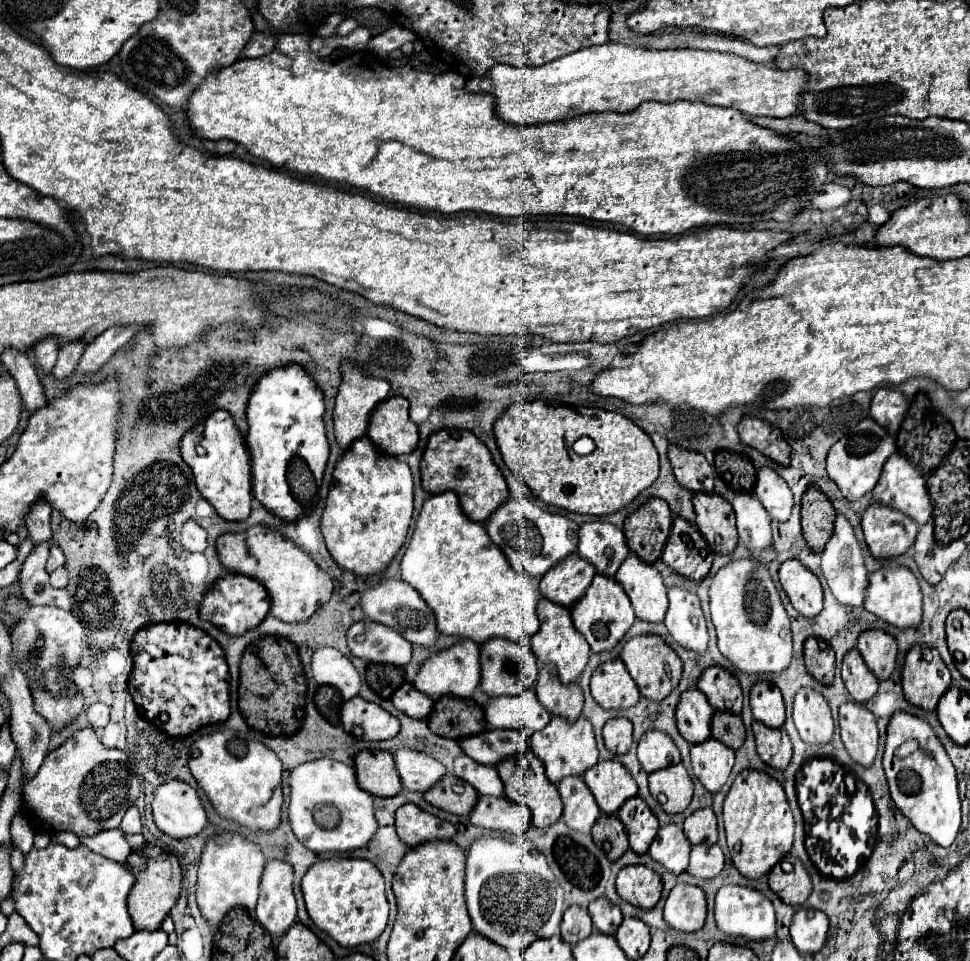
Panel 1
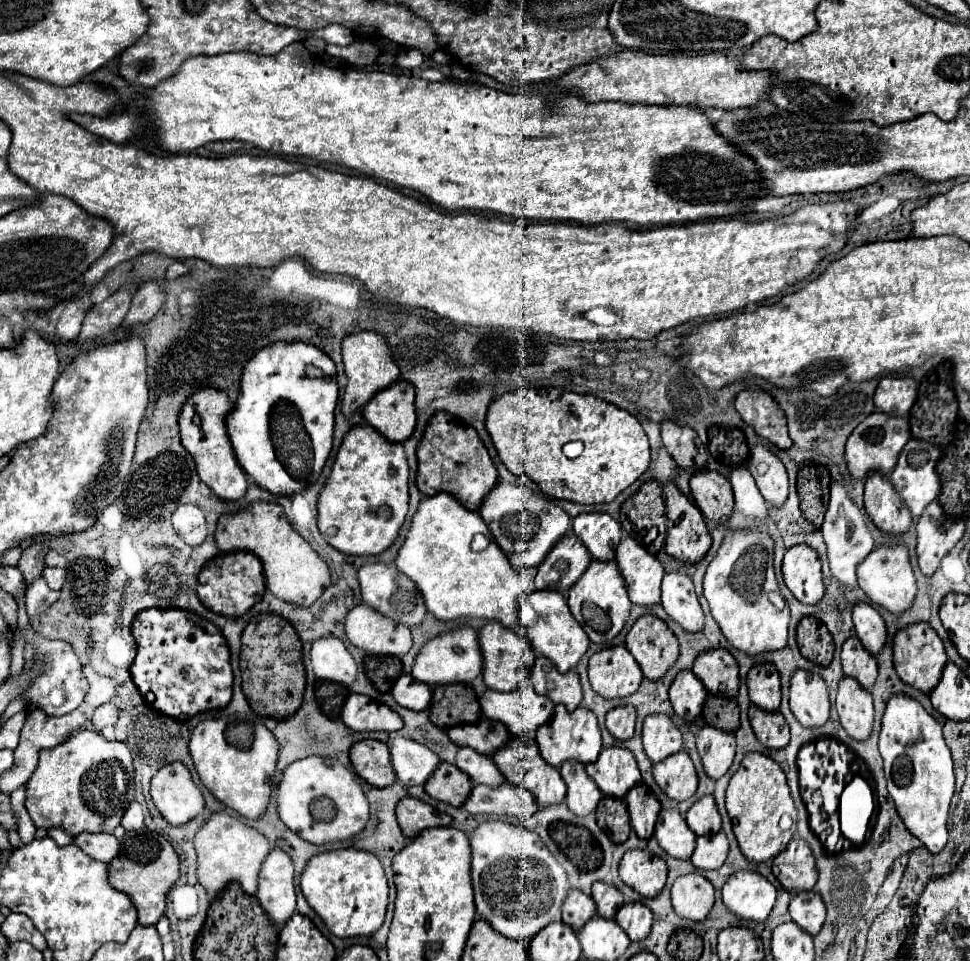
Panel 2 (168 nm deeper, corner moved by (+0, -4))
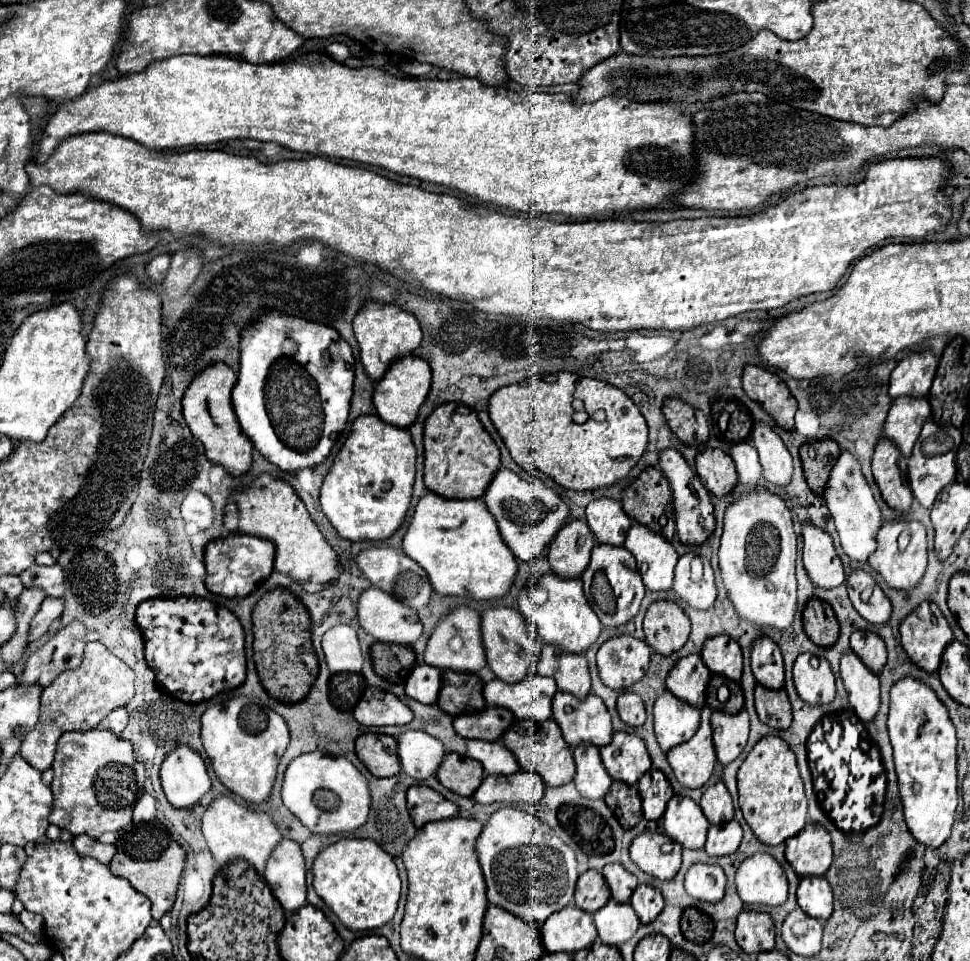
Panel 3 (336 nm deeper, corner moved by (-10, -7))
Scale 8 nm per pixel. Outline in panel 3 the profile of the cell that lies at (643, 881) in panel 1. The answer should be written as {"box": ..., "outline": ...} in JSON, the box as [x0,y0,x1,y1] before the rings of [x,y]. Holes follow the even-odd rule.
{"box":[631,833,681,881],"outline":[[[643,833],[631,843],[631,861],[647,875],[671,881],[681,867],[681,847],[675,845],[671,853],[661,853],[661,845],[669,843],[667,835]]]}

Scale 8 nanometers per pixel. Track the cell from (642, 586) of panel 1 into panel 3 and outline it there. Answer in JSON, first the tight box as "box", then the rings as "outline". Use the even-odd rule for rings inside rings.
{"box":[625,523,679,591],"outline":[[[633,523],[633,527],[627,531],[625,537],[625,549],[635,557],[639,575],[643,577],[643,585],[647,591],[669,591],[673,585],[673,569],[679,559],[677,551],[669,541],[665,541],[661,535],[655,535],[645,525]]]}

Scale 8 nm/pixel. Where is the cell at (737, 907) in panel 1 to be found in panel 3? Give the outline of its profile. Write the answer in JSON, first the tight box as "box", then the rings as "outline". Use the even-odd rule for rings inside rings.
{"box":[735,853,787,905],"outline":[[[757,853],[741,863],[735,885],[745,905],[783,905],[787,901],[787,877],[781,865],[767,853]]]}

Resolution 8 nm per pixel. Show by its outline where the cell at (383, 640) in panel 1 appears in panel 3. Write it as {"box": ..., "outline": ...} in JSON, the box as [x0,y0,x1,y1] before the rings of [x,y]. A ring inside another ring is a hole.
{"box":[357,587,423,647],"outline":[[[369,587],[361,593],[359,603],[357,603],[357,617],[359,617],[361,629],[365,633],[373,635],[375,641],[379,641],[379,643],[395,643],[395,645],[411,647],[423,633],[423,627],[421,627],[417,613],[413,609],[409,609],[407,605],[403,605],[395,597],[383,593],[381,589],[375,589],[375,587]]]}

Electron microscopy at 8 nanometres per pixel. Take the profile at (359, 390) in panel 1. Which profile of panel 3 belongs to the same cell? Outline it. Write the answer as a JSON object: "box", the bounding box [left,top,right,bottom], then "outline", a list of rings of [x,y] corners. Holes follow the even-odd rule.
{"box":[353,301,423,383],"outline":[[[371,301],[353,319],[353,335],[361,349],[361,363],[365,367],[365,373],[373,383],[377,383],[381,381],[381,377],[385,375],[385,369],[389,369],[393,361],[415,353],[415,349],[421,343],[423,333],[417,319],[411,313],[395,305],[379,305]]]}

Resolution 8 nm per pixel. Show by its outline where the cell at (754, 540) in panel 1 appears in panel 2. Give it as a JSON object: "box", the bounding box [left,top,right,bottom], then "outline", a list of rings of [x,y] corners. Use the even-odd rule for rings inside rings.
{"box":[729,464,767,522],"outline":[[[743,464],[743,466],[737,466],[735,470],[731,470],[729,480],[733,486],[737,510],[741,510],[745,516],[751,516],[751,518],[763,522],[767,518],[767,504],[759,492],[759,488],[755,486],[755,478],[747,470],[747,466]]]}

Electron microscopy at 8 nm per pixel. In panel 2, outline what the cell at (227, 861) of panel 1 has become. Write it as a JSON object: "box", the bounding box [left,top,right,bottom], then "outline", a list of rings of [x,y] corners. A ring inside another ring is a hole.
{"box":[195,812,271,900],"outline":[[[215,812],[197,830],[195,850],[197,850],[197,862],[199,862],[199,868],[197,868],[199,882],[205,886],[209,898],[213,900],[221,892],[221,886],[227,886],[229,882],[235,882],[235,880],[241,882],[241,886],[245,886],[247,894],[255,894],[259,868],[265,856],[269,854],[271,846],[265,834],[261,834],[259,830],[245,826],[239,818],[229,816],[227,812]]]}

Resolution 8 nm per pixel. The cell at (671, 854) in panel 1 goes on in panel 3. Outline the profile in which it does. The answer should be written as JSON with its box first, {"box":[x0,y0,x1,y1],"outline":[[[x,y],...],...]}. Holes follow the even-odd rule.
{"box":[663,797,709,849],"outline":[[[673,797],[663,815],[665,833],[685,849],[703,849],[709,823],[701,807],[689,797]]]}

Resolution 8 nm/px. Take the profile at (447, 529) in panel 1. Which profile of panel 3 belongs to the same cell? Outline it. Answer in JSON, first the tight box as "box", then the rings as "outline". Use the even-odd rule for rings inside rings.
{"box":[403,493,519,601],"outline":[[[435,493],[421,497],[421,501],[415,507],[413,521],[403,537],[403,553],[425,569],[433,585],[433,591],[443,597],[469,597],[475,601],[501,599],[509,593],[511,585],[515,583],[517,571],[519,571],[517,559],[511,553],[511,549],[505,545],[505,541],[501,539],[497,521],[487,511],[483,499],[459,501],[459,499],[445,499]]]}

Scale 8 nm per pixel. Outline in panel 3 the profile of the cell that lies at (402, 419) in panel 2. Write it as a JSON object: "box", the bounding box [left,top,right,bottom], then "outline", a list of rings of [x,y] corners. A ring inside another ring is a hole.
{"box":[373,355,431,429],"outline":[[[413,355],[397,359],[391,365],[391,369],[387,369],[383,379],[375,385],[373,405],[377,409],[379,419],[393,427],[401,427],[401,429],[411,427],[419,415],[419,407],[423,405],[429,393],[429,387],[431,387],[431,369],[423,359],[413,357]]]}

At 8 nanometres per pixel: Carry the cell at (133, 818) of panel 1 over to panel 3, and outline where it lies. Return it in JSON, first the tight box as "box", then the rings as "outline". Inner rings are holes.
{"box":[133,795,155,823],"outline":[[[143,795],[133,809],[133,823],[155,821],[155,799],[151,795]]]}

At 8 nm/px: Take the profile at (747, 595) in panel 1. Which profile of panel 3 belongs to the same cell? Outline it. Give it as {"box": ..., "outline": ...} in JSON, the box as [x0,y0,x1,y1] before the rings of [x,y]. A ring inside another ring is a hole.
{"box":[719,489,797,631],"outline":[[[757,489],[755,493],[749,493],[727,507],[725,529],[723,529],[721,547],[719,547],[719,569],[721,569],[723,585],[727,589],[727,597],[733,603],[737,615],[761,631],[767,627],[787,631],[793,623],[793,615],[797,609],[795,549],[797,549],[797,537],[793,531],[791,513],[781,497],[769,491]],[[767,583],[771,583],[775,589],[769,591]]]}

